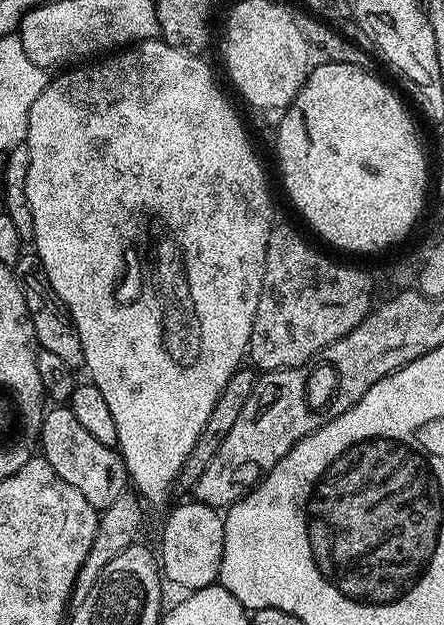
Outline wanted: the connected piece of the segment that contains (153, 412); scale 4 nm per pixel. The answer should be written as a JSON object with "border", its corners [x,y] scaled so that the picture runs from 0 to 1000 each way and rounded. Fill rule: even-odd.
{"border":[[[351,61],[279,75],[194,106],[153,107],[126,120],[133,122],[126,128],[124,123],[108,126],[101,144],[83,150],[83,163],[74,163],[74,176],[65,176],[65,208],[56,226],[65,240],[65,278],[56,285],[50,314],[65,323],[74,342],[77,408],[182,541],[182,560],[191,560],[187,589],[205,600],[198,602],[203,613],[227,624],[255,662],[268,709],[264,722],[286,749],[293,779],[333,808],[374,803],[385,774],[390,781],[401,770],[403,754],[435,714],[444,714],[444,701],[453,701],[453,688],[462,688],[462,675],[471,675],[489,637],[498,637],[498,624],[507,624],[516,605],[525,605],[559,568],[570,509],[579,502],[579,483],[588,483],[588,458],[597,445],[597,400],[615,363],[610,307],[601,302],[592,262],[527,170],[502,155],[473,106],[457,93],[448,86],[410,83],[405,77]]]}

